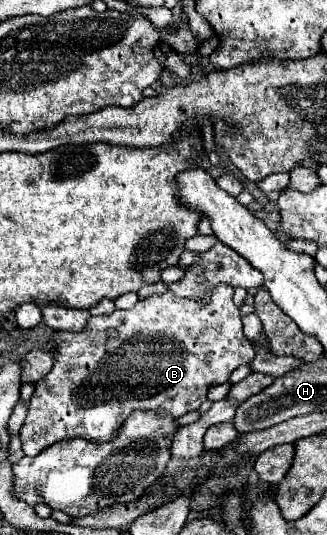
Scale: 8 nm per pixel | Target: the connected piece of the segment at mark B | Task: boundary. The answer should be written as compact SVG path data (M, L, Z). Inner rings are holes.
M219 284L203 302L165 292L137 302L131 310L91 316L83 332L55 332L49 348L55 358L53 368L35 384L29 414L19 430L25 456L37 456L51 444L67 438L107 442L135 410L153 410L157 416L179 418L207 400L207 388L227 382L233 370L241 364L251 364L255 358L255 348L243 334L239 308L233 304L233 286L229 284Z

